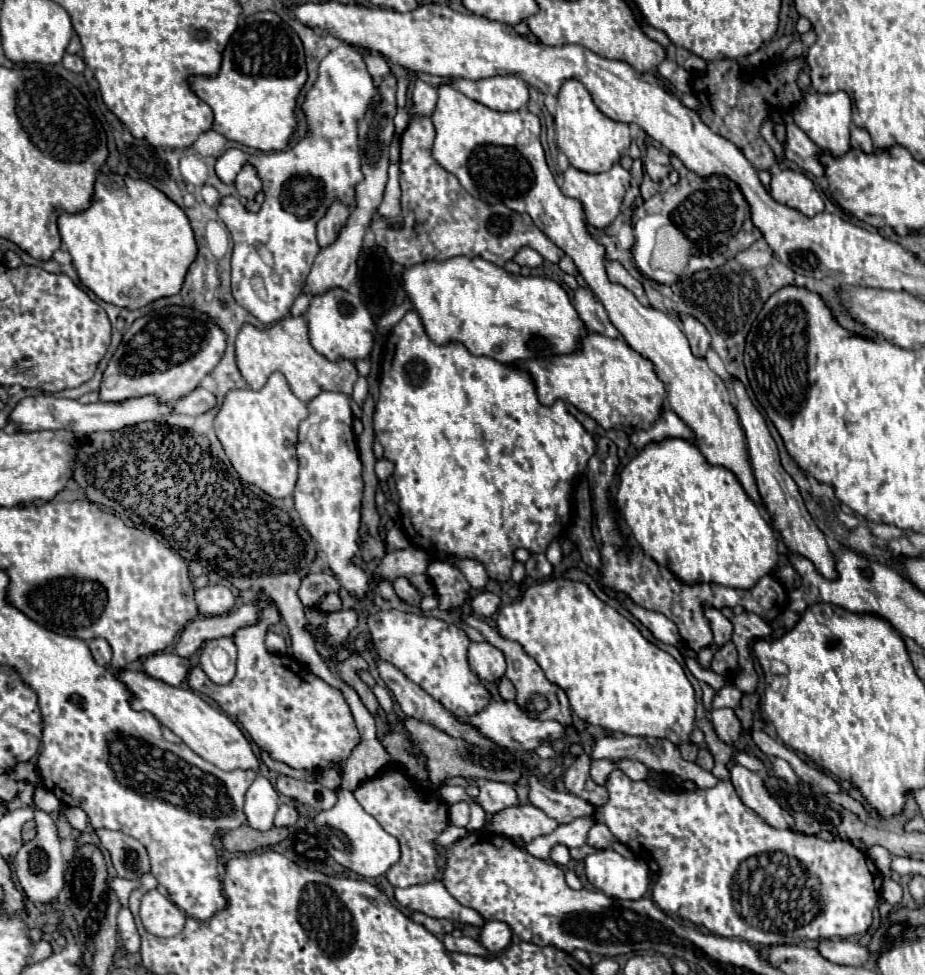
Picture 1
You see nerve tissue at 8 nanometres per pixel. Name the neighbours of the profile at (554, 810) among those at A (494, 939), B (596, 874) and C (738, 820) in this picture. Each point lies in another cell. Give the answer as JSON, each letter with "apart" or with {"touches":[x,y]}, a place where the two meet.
{"A":"apart","B":"apart","C":{"touches":[579,816]}}

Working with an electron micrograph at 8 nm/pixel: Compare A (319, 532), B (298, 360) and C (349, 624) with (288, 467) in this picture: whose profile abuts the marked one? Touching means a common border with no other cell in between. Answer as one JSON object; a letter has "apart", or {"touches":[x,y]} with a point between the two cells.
{"A":{"touches":[295,451]},"B":{"touches":[286,382]},"C":"apart"}

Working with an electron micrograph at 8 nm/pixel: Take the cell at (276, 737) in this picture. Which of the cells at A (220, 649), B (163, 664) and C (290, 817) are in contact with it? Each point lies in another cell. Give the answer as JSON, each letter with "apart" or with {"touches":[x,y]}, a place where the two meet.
{"A":{"touches":[235,668]},"B":{"touches":[188,675]},"C":"apart"}

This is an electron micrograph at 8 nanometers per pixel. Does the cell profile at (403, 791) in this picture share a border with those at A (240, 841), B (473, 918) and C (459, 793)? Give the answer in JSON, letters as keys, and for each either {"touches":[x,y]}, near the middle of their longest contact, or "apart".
{"A":"apart","B":{"touches":[417,884]},"C":{"touches":[442,800]}}

